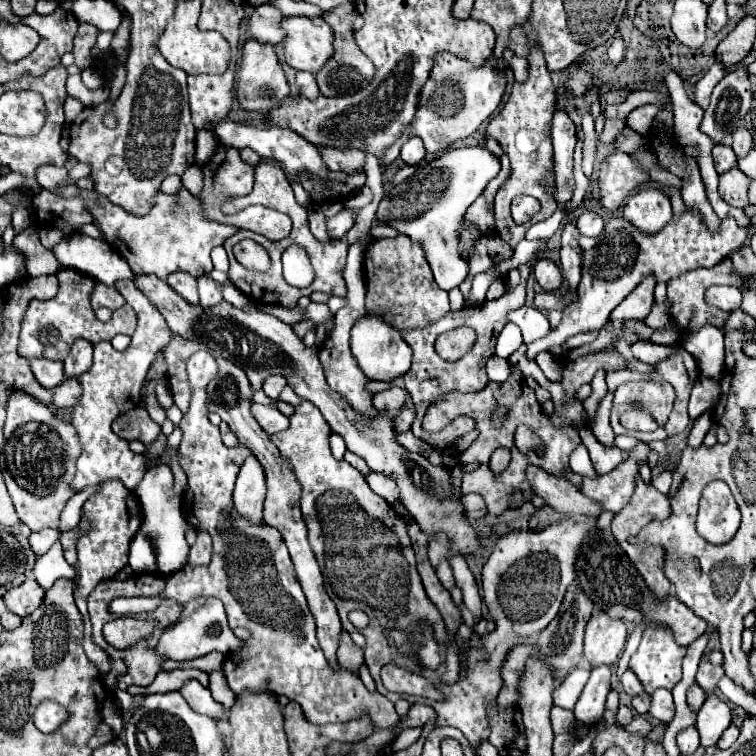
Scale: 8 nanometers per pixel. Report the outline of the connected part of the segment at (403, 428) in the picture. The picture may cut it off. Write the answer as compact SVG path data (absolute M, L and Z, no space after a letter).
M410 405L402 407L402 409L396 413L396 417L394 417L396 431L398 431L398 433L408 433L410 427L412 427L412 421L414 421L414 419L416 419L416 409L410 407Z

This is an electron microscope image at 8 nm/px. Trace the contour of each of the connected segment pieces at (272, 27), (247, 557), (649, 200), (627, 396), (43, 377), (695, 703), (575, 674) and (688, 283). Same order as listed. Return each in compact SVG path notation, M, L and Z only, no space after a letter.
M270 5L254 7L254 13L246 21L248 37L270 45L280 43L284 39L284 31L280 31L278 27L280 19L282 19L282 13Z
M198 351L186 361L186 367L192 399L190 409L184 413L180 423L184 437L178 449L184 457L182 467L188 475L182 511L196 531L210 533L214 547L208 565L184 565L180 571L168 575L168 585L162 597L174 599L180 605L200 595L218 597L228 611L230 627L246 627L252 633L240 649L228 653L222 667L234 693L244 689L270 689L276 695L286 695L290 701L298 701L306 719L316 725L370 719L378 729L398 727L400 715L384 695L378 691L370 693L358 673L344 667L334 669L326 661L316 639L316 621L308 609L306 595L296 579L280 531L266 523L254 525L236 513L232 505L234 483L250 451L242 445L234 449L226 447L220 439L220 429L208 419L206 385L218 371L214 357L208 351Z
M646 187L626 199L624 217L640 231L656 233L672 219L672 205L662 189Z
M630 381L624 383L616 389L612 403L610 423L616 436L631 435L631 432L622 427L619 423L622 409L626 409L626 405L638 399L644 405L650 405L650 411L658 423L658 428L652 433L634 432L632 435L639 441L650 443L650 441L666 440L668 435L664 425L668 421L668 415L672 411L672 403L674 403L674 387L668 385L666 381Z
M30 359L30 367L34 371L34 377L38 383L46 389L54 389L64 379L64 365L62 361L50 361L50 359Z
M692 685L692 687L688 689L688 707L690 707L694 713L698 713L698 711L700 711L700 705L702 705L704 701L706 701L706 693L700 691L698 685Z
M576 667L556 689L554 689L554 705L562 707L562 709L574 709L580 691L584 689L586 681L588 681L590 669L588 667Z
M724 259L724 263L718 263L716 267L710 269L696 269L696 271L688 271L676 279L668 281L668 299L672 301L670 313L674 313L674 319L678 321L680 329L688 329L688 331L696 331L700 327L704 327L704 323L712 323L716 327L722 327L724 321L728 319L728 313L704 303L704 291L710 285L740 285L740 279L736 277L736 273L732 271L732 263L728 263L728 259Z

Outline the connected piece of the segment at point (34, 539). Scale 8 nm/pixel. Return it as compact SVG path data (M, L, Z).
M46 527L46 529L40 529L38 533L32 533L30 535L30 545L36 551L36 555L42 555L42 553L46 553L52 547L52 543L56 539L58 539L58 533Z

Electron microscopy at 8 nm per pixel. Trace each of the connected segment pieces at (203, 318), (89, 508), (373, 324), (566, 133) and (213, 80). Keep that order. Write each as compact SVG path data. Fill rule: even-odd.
M134 275L134 285L156 303L172 333L178 333L184 339L198 339L208 345L216 355L230 359L238 367L242 367L250 379L252 389L262 389L262 383L268 375L286 377L288 385L296 391L300 399L308 399L314 403L334 433L338 433L348 451L362 457L368 467L376 473L388 475L400 489L400 501L406 511L418 521L424 533L444 531L448 539L454 543L454 549L462 555L472 553L478 547L476 531L462 519L462 503L460 497L452 491L450 471L444 467L434 467L424 455L410 453L396 441L396 433L392 427L390 413L378 413L376 417L364 417L354 411L350 403L336 393L324 375L322 363L318 359L316 347L306 347L302 339L298 339L288 323L282 323L278 317L268 315L264 311L244 311L228 301L220 301L214 307L204 309L200 303L190 307L184 297L180 297L166 281L156 275Z
M112 479L104 481L98 491L90 495L90 499L82 507L82 517L90 523L90 529L76 541L78 581L74 585L74 599L84 619L90 619L86 611L86 597L102 579L112 579L122 567L128 565L128 547L142 525L142 515L134 493L128 491L118 479Z
M366 315L364 319L360 319L360 323L356 323L356 327L352 329L350 343L352 343L352 353L356 355L360 369L364 371L364 375L370 381L386 381L386 383L390 383L390 381L406 375L406 371L410 369L412 349L402 339L398 329L390 327L382 319L376 319L376 315Z
M556 109L552 119L552 143L554 143L554 169L556 183L560 183L560 191L556 191L554 199L558 205L564 205L572 199L574 177L572 177L572 153L576 145L576 125L564 109Z
M232 57L222 75L188 75L192 123L196 129L212 129L224 119L232 107L232 87L236 73L236 57Z

